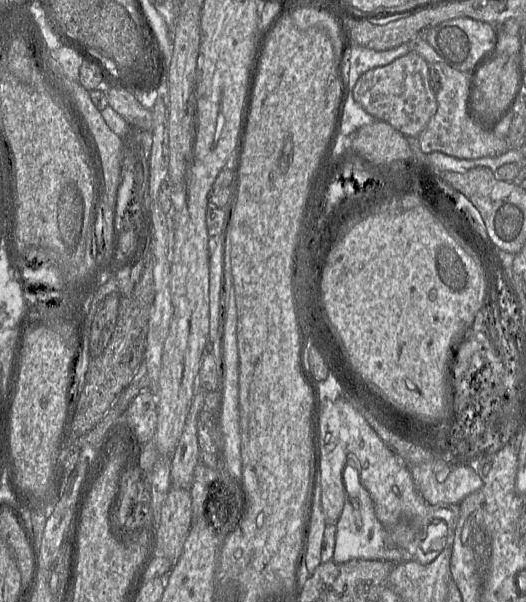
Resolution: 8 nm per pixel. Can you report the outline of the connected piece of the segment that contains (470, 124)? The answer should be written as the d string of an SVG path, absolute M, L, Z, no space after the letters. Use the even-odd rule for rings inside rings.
M425 38L413 39L408 45L410 50L419 54L428 63L429 69L433 67L436 70L441 84L436 93L437 111L418 136L421 150L426 154L443 152L461 159L496 157L509 150L507 137L499 137L494 132L485 131L472 117L468 96L471 74L450 66Z

